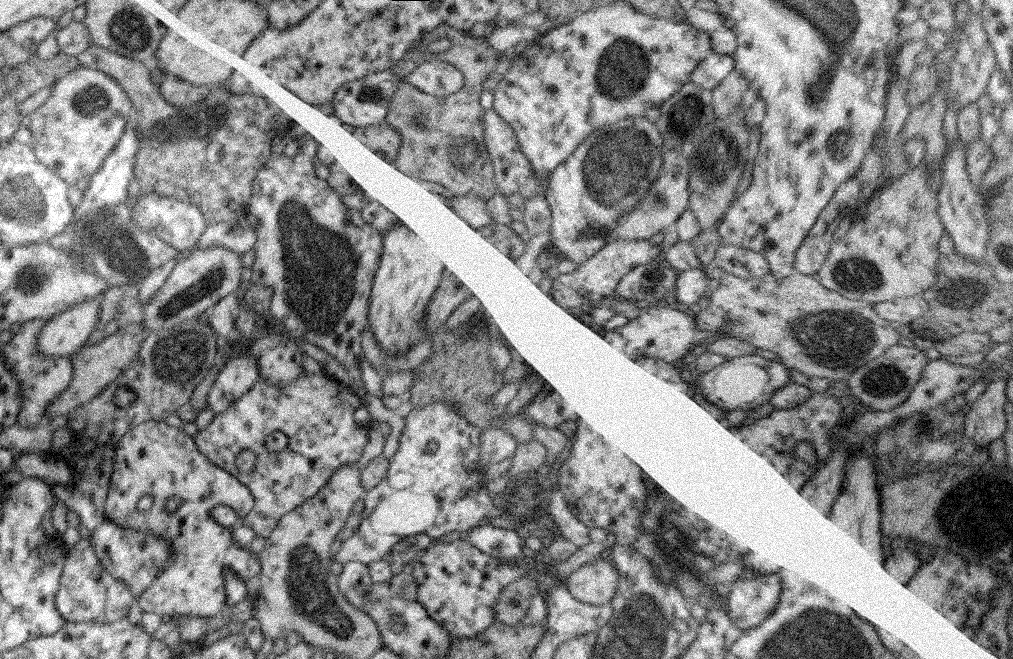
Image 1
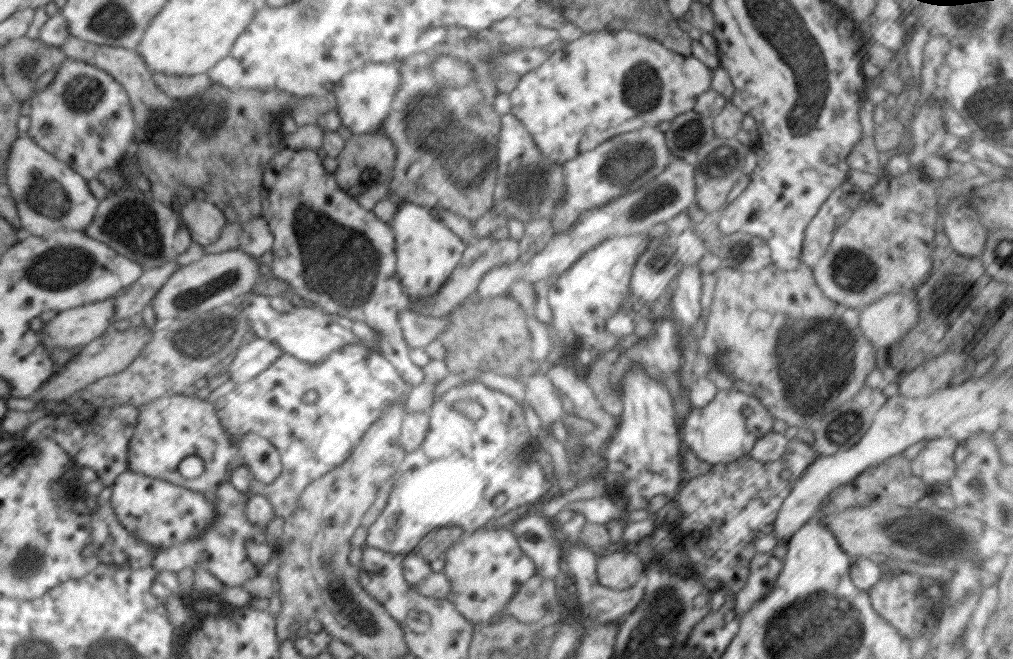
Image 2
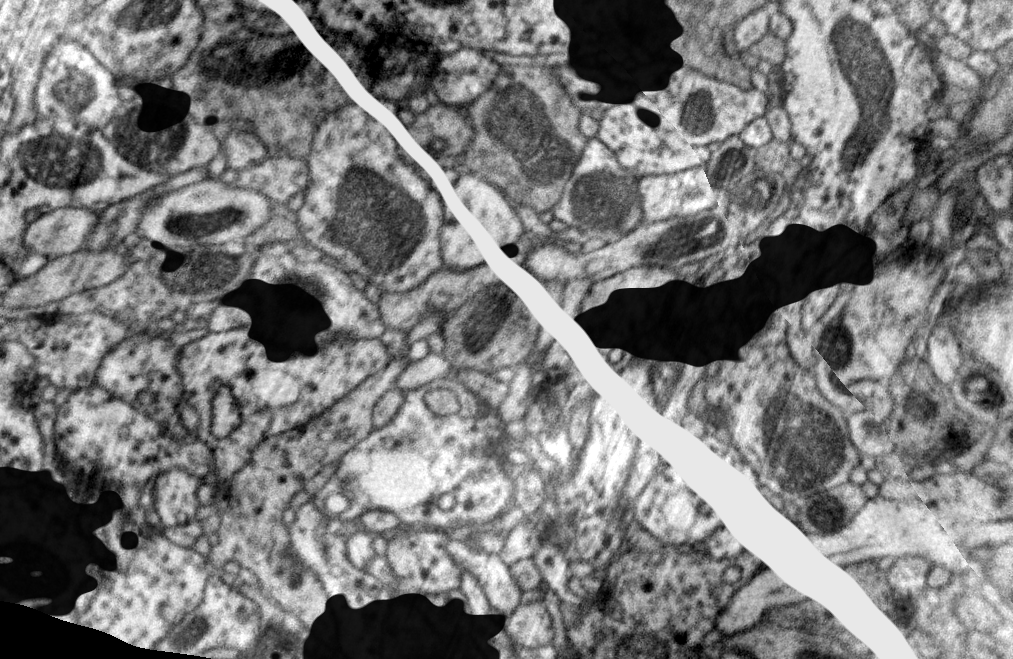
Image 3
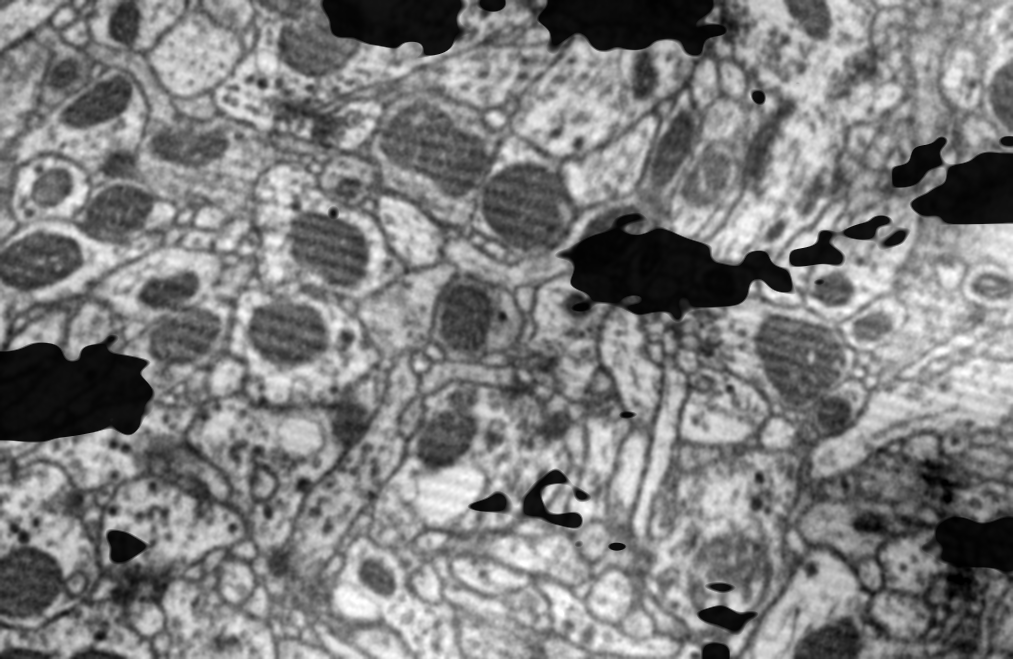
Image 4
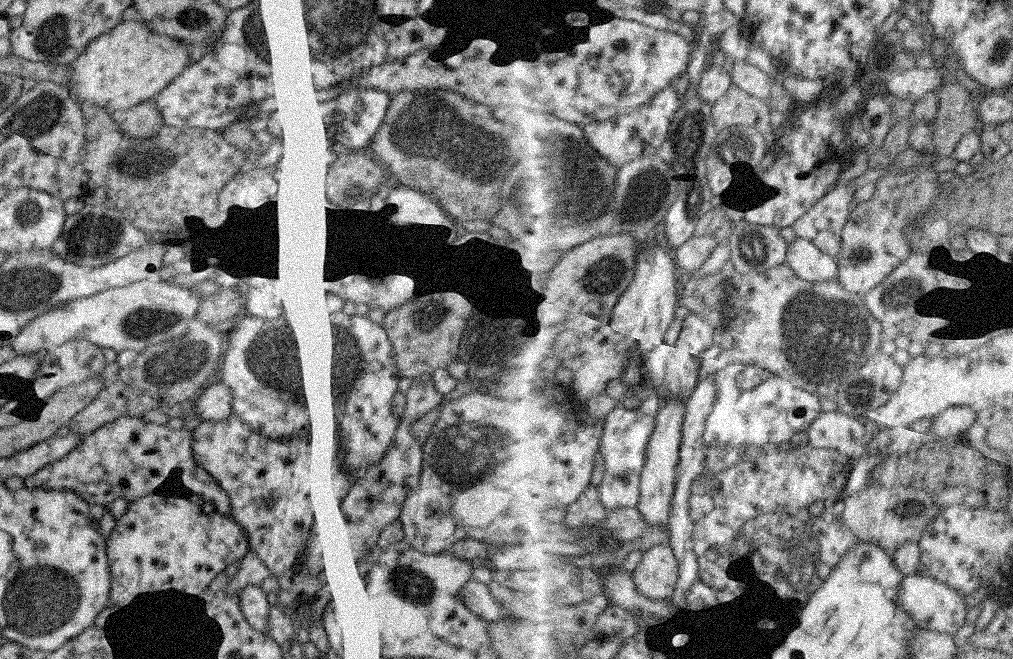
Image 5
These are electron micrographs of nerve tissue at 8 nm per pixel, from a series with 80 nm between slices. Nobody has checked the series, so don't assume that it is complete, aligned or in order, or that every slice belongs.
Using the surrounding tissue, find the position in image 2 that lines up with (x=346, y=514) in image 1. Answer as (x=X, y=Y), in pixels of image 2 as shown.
(x=377, y=490)

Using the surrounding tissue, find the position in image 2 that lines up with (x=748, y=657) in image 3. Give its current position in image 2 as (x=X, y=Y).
(x=821, y=537)

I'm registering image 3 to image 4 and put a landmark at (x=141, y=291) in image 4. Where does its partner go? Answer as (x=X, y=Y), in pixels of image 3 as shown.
(x=164, y=218)

